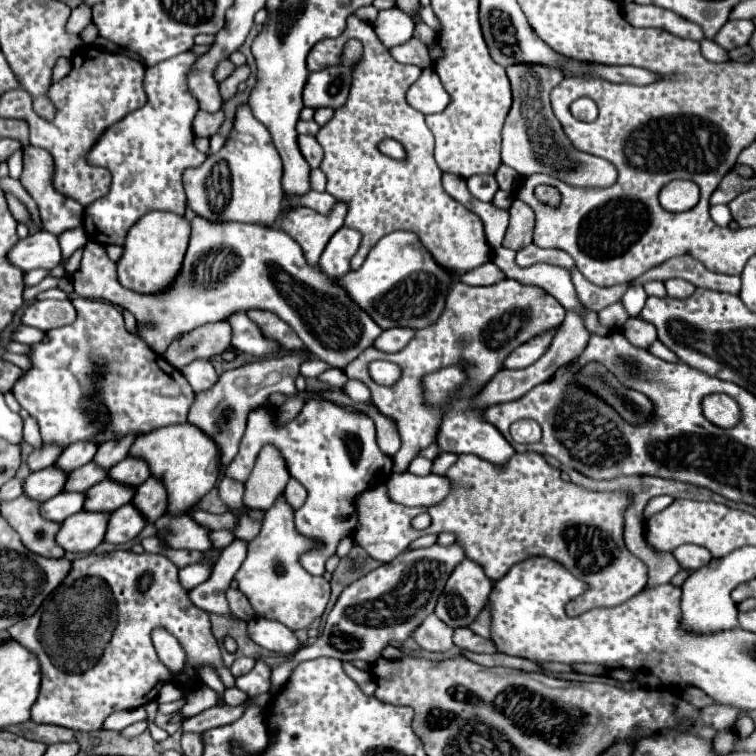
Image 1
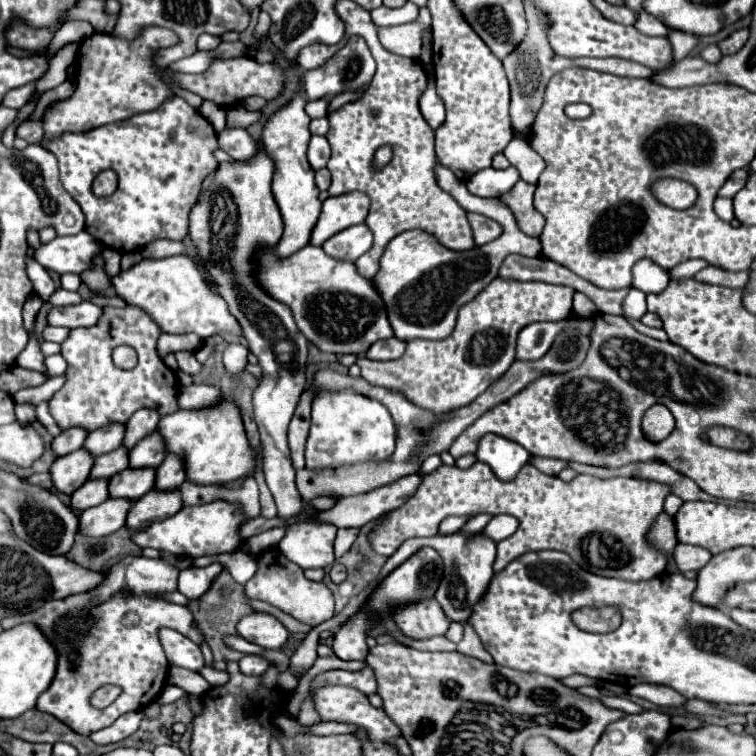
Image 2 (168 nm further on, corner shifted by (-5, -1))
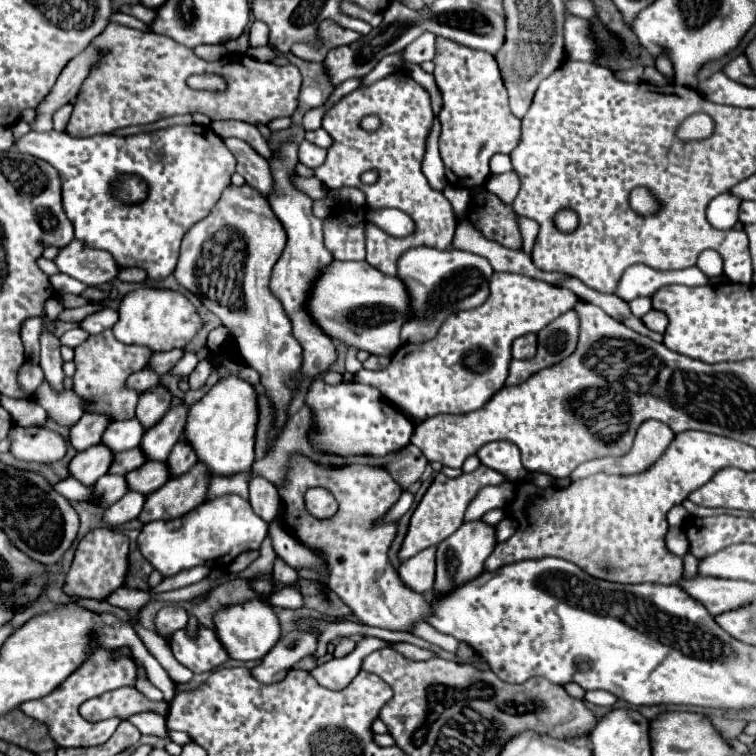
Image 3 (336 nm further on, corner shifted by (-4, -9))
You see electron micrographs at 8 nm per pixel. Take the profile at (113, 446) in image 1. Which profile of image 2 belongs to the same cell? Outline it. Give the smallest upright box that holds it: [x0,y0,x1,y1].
[123,410,159,450]

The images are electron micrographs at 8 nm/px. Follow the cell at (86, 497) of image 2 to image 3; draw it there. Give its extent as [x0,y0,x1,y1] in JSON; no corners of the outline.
[94,474,128,504]

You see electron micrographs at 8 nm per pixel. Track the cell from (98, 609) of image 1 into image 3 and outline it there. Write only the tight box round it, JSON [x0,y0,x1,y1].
[20,648,136,748]

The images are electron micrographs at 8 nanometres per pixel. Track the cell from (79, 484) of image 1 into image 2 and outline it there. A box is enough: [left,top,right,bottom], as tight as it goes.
[89,448,129,480]

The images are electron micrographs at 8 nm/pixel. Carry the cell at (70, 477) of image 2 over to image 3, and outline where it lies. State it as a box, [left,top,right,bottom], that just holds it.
[70,444,114,486]

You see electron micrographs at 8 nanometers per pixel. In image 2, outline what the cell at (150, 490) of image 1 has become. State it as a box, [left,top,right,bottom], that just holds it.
[155,454,185,492]

